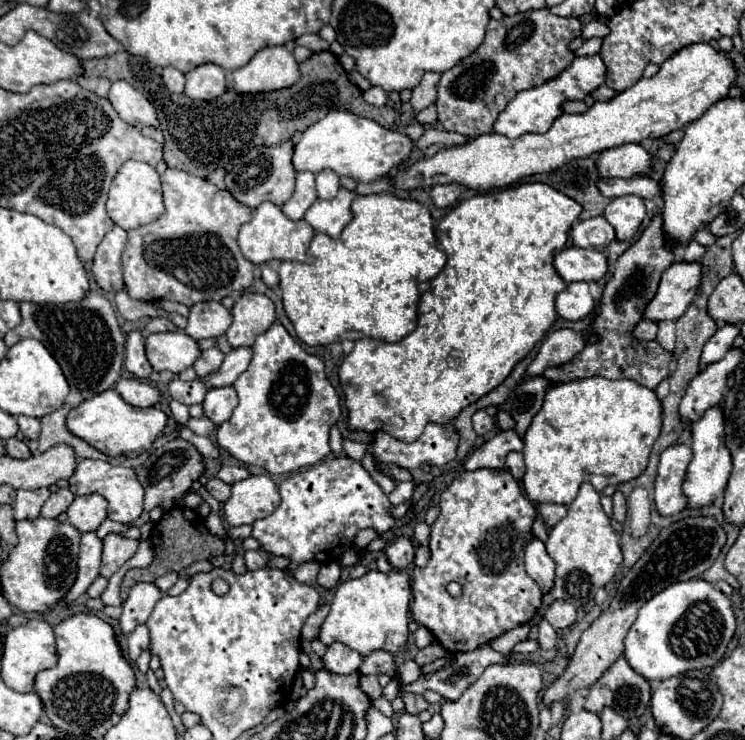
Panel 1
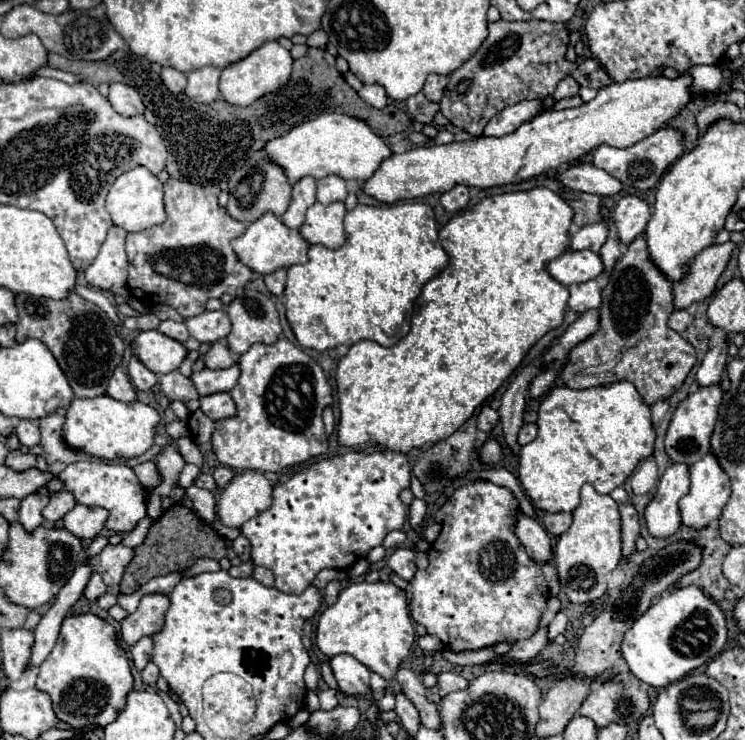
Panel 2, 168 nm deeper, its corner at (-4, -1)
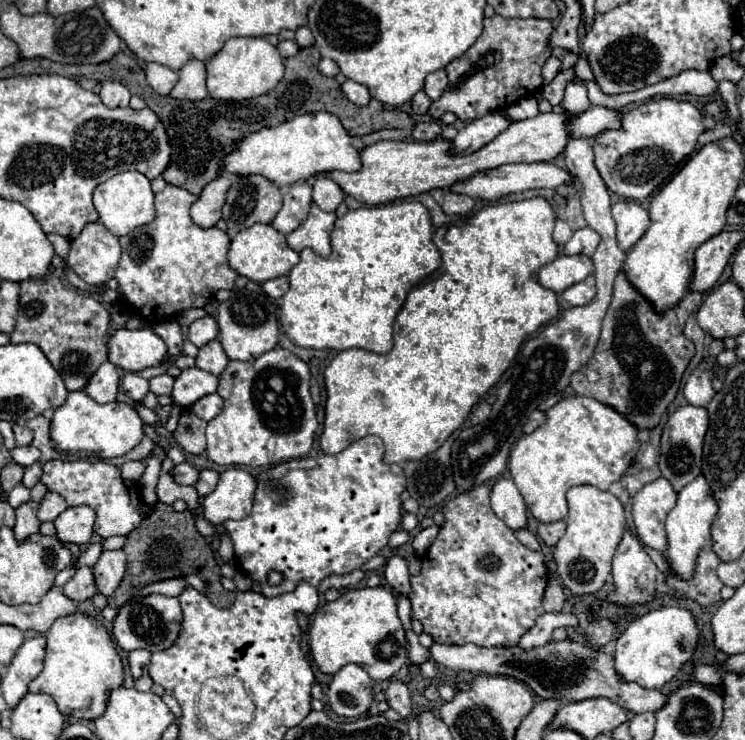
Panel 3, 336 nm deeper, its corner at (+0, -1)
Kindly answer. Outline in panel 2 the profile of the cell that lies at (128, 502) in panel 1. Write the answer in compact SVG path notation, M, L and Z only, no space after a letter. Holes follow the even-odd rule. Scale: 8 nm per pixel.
M104 460L76 462L76 464L68 464L66 470L58 474L58 478L64 482L64 488L74 494L76 502L86 506L106 508L110 512L106 528L112 532L126 534L146 516L146 490L142 488L140 480L136 480L136 474L130 466L104 462Z

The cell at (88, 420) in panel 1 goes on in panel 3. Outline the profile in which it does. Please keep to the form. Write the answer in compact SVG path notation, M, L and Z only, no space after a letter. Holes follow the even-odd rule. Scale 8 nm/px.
M82 390L68 392L66 402L54 410L50 422L50 438L58 452L84 452L88 456L110 460L114 456L124 456L130 452L144 436L142 420L130 404L108 402L98 404L88 398Z

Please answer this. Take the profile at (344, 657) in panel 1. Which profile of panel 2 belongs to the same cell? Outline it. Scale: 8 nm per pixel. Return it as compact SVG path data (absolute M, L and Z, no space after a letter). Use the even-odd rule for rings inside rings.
M338 654L330 660L336 682L344 694L366 694L370 690L370 670L350 654Z

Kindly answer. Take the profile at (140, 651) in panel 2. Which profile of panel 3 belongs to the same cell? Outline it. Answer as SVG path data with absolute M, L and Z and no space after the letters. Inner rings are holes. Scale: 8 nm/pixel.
M134 650L130 652L130 672L134 678L140 678L142 674L146 674L148 666L150 666L150 652L148 650Z

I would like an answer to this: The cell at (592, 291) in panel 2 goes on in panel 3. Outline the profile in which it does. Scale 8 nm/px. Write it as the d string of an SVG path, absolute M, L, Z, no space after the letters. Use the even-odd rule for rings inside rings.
M590 274L586 280L566 288L562 292L562 296L572 304L572 306L584 306L588 304L594 296L596 296L596 284L594 284L594 276Z

